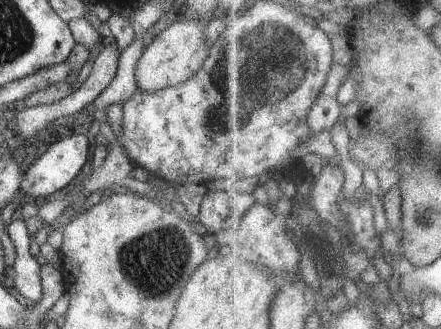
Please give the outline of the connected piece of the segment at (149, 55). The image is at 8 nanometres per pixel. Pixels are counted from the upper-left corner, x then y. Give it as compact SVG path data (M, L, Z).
M182 16L168 29L153 34L147 40L147 47L136 64L137 87L146 92L156 92L190 80L203 67L203 62L210 57L209 49L204 39L202 23Z

